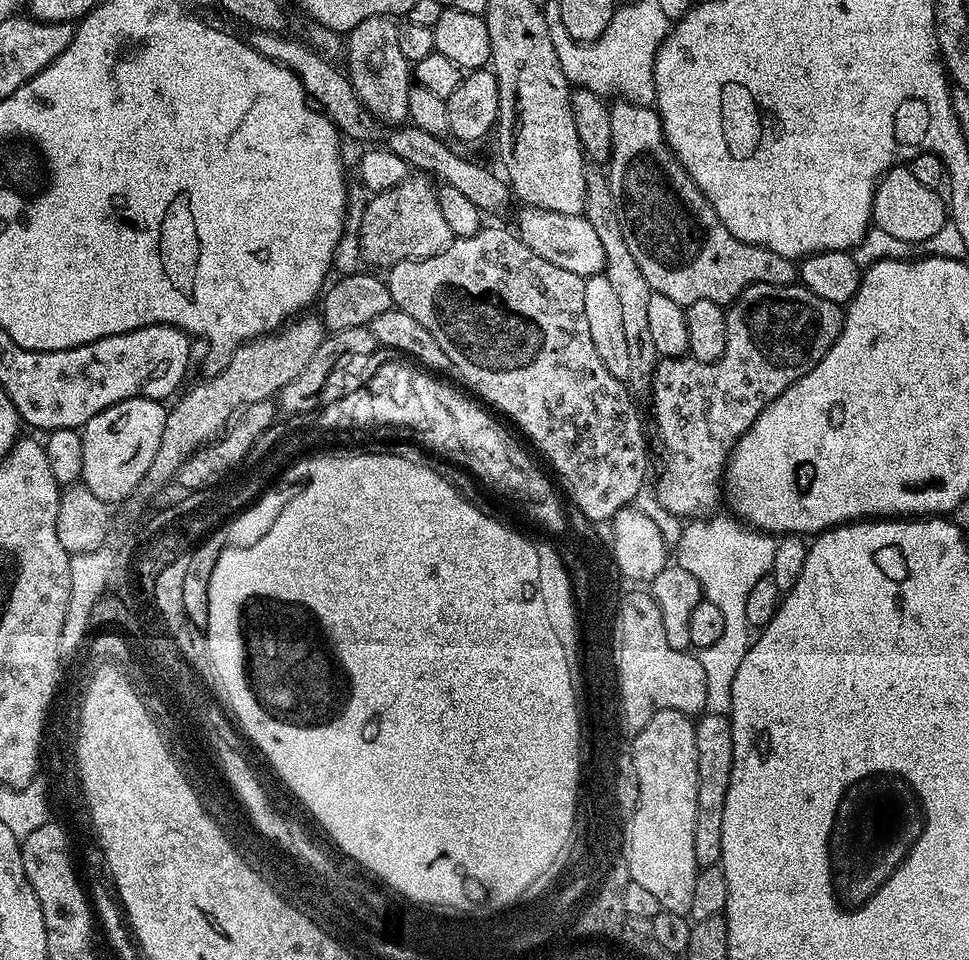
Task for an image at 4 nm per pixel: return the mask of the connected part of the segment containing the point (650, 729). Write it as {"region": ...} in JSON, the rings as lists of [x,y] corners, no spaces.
{"region":[[[662,710],[658,714],[654,714],[654,718],[650,718],[650,722],[646,722],[646,726],[642,726],[632,748],[636,751],[636,764],[639,765],[640,780],[643,780],[643,795],[641,796],[640,812],[637,813],[636,824],[633,825],[633,833],[630,836],[630,858],[634,873],[631,880],[638,882],[638,886],[644,887],[650,894],[654,894],[654,898],[658,898],[663,911],[673,912],[679,916],[688,916],[690,901],[694,899],[694,882],[698,871],[698,865],[694,858],[694,818],[698,810],[698,742],[696,741],[696,725],[693,717],[682,714],[678,710]]]}

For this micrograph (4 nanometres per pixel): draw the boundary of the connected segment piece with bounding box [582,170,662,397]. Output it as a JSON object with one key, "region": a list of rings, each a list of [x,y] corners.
{"region":[[[600,170],[589,171],[586,186],[588,189],[582,214],[590,222],[590,226],[594,226],[599,240],[602,241],[602,250],[604,251],[602,275],[610,278],[618,303],[620,303],[622,330],[626,337],[630,361],[630,374],[626,383],[637,397],[647,397],[652,390],[652,379],[656,373],[656,365],[662,359],[660,352],[654,346],[654,337],[650,334],[649,303],[653,293],[652,287],[650,282],[646,282],[646,277],[642,274],[638,261],[634,259],[634,254],[630,254],[630,246],[626,246],[626,234],[622,234],[618,206],[614,202],[614,194],[612,187],[608,185],[607,175]]]}

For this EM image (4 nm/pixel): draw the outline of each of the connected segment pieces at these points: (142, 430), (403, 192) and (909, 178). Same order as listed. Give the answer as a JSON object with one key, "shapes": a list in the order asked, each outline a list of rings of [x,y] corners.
{"shapes":[[[[135,396],[102,410],[85,422],[82,438],[82,474],[80,480],[102,502],[115,506],[124,500],[139,484],[145,483],[150,462],[158,454],[162,442],[162,426],[168,417],[168,408],[159,400]]],[[[424,174],[409,175],[398,186],[385,192],[377,192],[371,197],[372,201],[363,205],[358,217],[358,235],[360,237],[360,258],[365,265],[373,264],[376,268],[387,270],[399,260],[425,260],[438,254],[443,248],[452,243],[454,237],[450,226],[446,226],[446,218],[442,218],[440,198],[437,189],[432,189],[433,181]]],[[[897,166],[885,172],[876,181],[876,193],[872,203],[872,224],[886,230],[893,238],[902,238],[902,242],[913,246],[923,245],[926,238],[934,238],[938,230],[949,219],[950,212],[941,193],[930,186],[922,186],[907,166]]]]}

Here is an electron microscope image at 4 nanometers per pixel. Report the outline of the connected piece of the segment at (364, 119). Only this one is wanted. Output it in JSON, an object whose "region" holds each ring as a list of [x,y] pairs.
{"region":[[[249,31],[246,43],[258,54],[265,56],[283,68],[290,69],[302,82],[304,95],[319,111],[323,112],[341,137],[352,140],[372,140],[378,131],[367,110],[360,105],[360,99],[352,93],[352,83],[348,81],[347,75],[335,68],[335,63],[329,62],[321,57],[315,48],[305,43],[298,44],[287,36],[275,32]]]}

